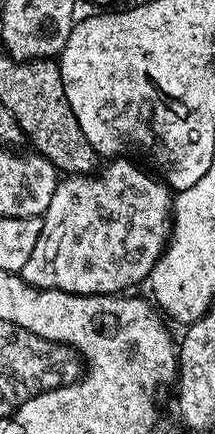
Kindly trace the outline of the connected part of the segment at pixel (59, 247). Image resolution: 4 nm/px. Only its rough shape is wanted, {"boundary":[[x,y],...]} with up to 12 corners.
{"boundary":[[132,159],[68,175],[19,277],[92,297],[147,282],[173,194]]}

